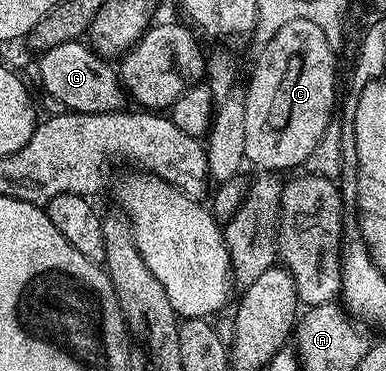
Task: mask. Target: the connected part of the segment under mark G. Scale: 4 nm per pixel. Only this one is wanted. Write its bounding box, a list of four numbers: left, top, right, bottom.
[38,41,128,115]

